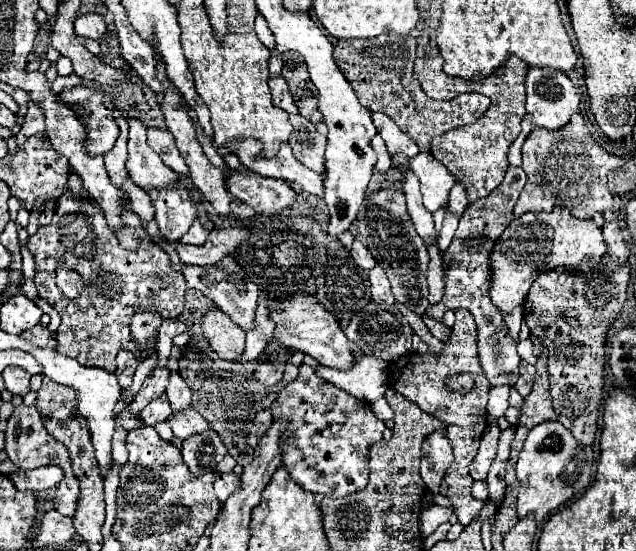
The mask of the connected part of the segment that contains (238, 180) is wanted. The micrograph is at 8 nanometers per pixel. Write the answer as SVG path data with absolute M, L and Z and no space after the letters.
M232 170L226 182L232 196L252 206L258 214L276 214L294 202L296 192L284 180Z

